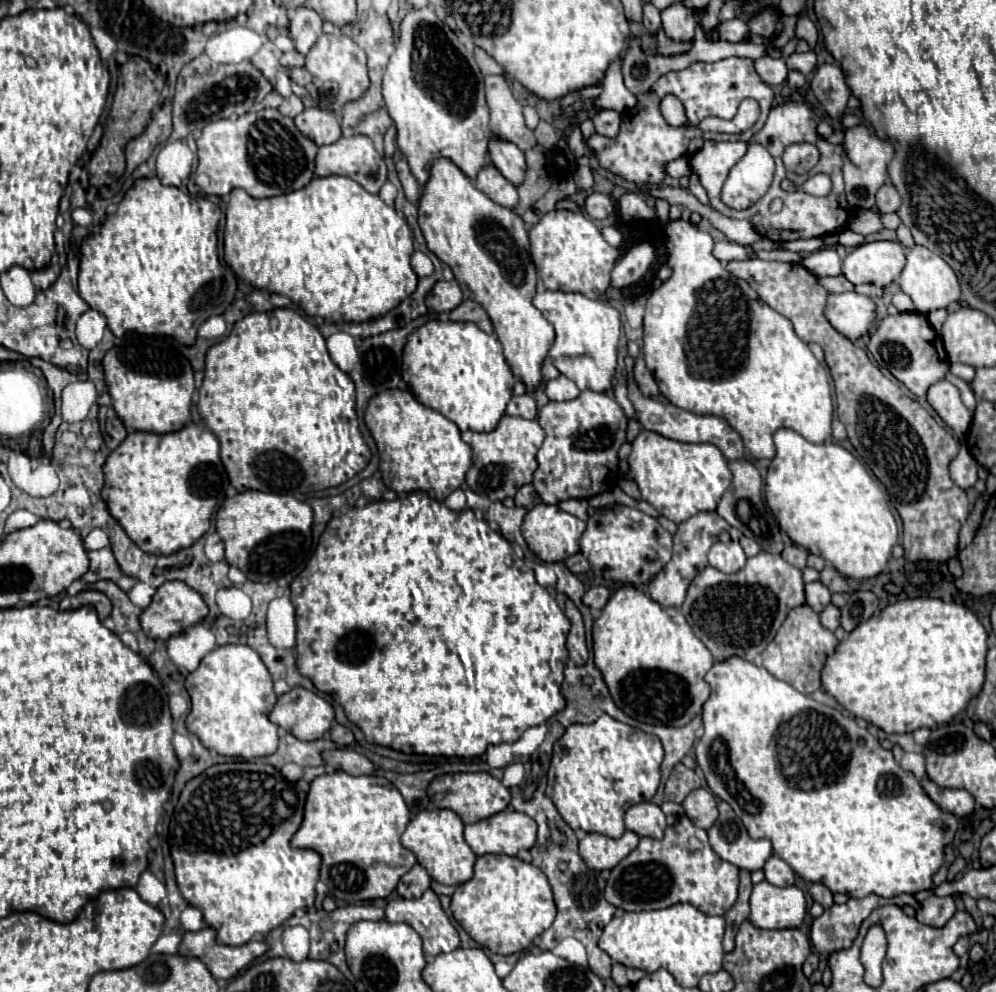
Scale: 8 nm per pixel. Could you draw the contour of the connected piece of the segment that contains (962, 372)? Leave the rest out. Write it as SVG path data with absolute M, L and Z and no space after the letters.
M950 364L950 372L966 382L970 382L974 378L974 368L970 368L966 364Z

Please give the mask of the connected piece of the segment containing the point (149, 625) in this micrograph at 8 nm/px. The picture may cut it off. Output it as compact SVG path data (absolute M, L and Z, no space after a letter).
M170 580L170 582L164 582L164 584L156 590L156 594L154 594L154 598L152 598L152 604L142 612L140 622L142 622L144 632L146 632L150 638L154 638L154 640L164 640L164 642L166 642L170 636L174 636L174 634L178 634L178 632L184 632L184 630L186 630L188 626L192 626L192 624L202 622L206 616L208 616L208 606L206 606L206 602L202 600L202 596L200 596L194 588L186 586L186 582Z

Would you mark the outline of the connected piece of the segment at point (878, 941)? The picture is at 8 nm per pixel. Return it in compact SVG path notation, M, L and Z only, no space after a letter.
M872 926L862 944L862 964L866 970L878 970L886 954L886 936L880 926Z

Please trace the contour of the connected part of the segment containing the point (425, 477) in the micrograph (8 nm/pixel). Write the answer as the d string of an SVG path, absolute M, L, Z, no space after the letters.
M386 390L370 398L364 422L372 432L378 454L382 480L394 492L422 490L430 498L442 502L448 494L462 486L472 466L472 450L462 442L458 426L440 412L420 404L408 390Z

